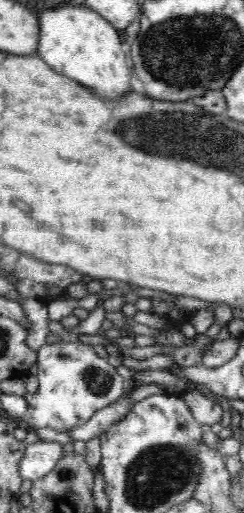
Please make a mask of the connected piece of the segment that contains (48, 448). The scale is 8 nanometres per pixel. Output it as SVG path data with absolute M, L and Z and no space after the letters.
M39 440L32 444L25 444L26 449L19 463L19 472L22 479L40 479L59 462L67 448L59 442L45 442Z

